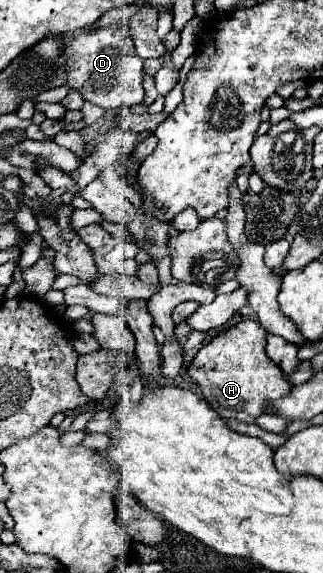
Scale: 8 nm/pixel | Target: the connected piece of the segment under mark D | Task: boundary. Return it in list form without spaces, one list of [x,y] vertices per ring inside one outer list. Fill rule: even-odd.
[[[118,24],[90,28],[76,34],[64,48],[68,58],[68,80],[66,86],[80,92],[80,96],[104,110],[116,110],[120,106],[140,104],[144,98],[142,88],[142,58],[134,52],[130,30]]]

